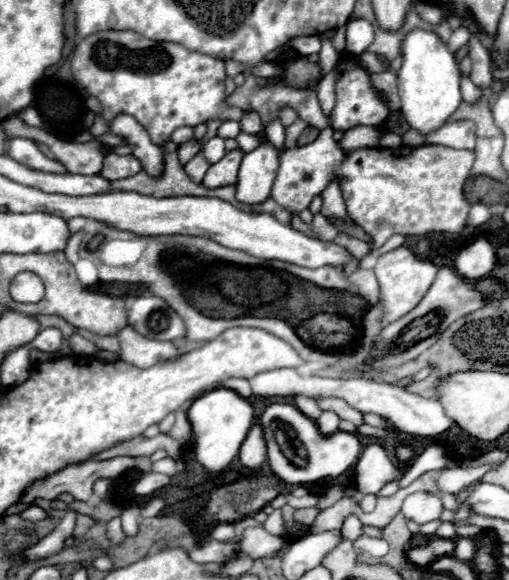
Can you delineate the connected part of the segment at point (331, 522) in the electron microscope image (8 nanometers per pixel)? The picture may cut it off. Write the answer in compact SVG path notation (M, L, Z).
M342 498L338 500L334 506L322 510L318 514L318 518L314 520L312 524L312 532L326 532L326 530L340 530L344 520L350 516L350 514L356 514L356 512L362 512L358 502L354 502L352 498Z

